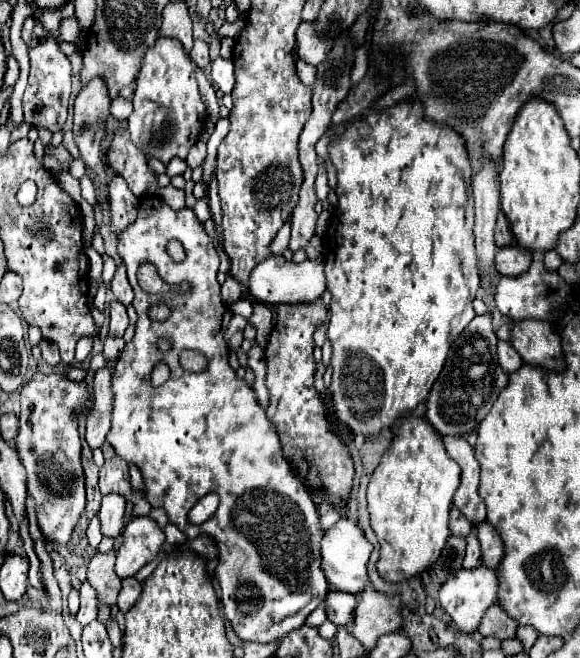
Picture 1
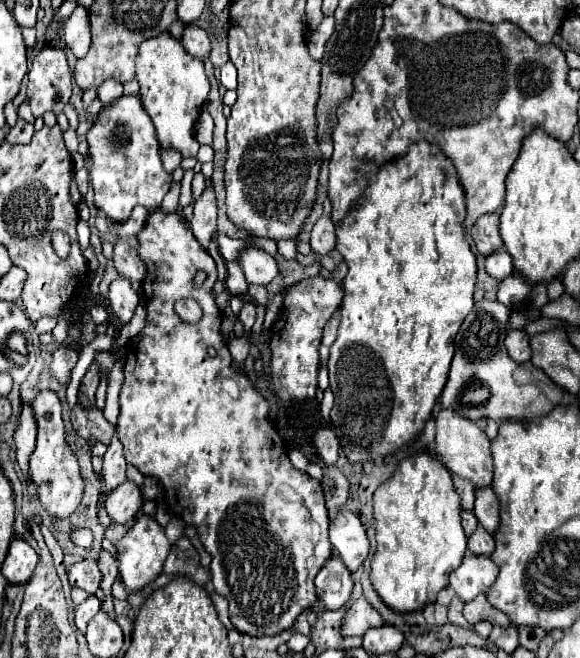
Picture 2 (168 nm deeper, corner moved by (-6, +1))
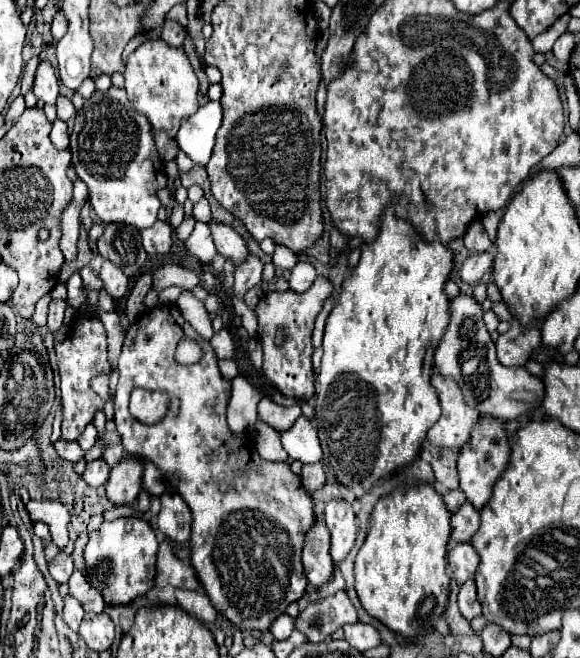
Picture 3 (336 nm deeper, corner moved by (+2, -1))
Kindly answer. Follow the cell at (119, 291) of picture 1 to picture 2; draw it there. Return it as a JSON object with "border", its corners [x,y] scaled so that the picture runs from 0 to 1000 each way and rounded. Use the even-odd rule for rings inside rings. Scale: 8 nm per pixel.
{"border":[[[210,360],[197,372],[197,403],[207,421],[228,430],[228,439],[245,439],[245,424],[252,421],[248,400],[234,391],[234,360]]]}

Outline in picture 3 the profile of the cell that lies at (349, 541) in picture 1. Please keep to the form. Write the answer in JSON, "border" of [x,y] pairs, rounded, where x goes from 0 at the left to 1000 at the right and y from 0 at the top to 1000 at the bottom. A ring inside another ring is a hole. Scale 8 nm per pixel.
{"border":[[[576,758],[562,767],[559,786],[566,807],[572,813],[572,828],[569,828],[572,853],[586,856],[603,840],[614,819],[614,783],[603,764]]]}

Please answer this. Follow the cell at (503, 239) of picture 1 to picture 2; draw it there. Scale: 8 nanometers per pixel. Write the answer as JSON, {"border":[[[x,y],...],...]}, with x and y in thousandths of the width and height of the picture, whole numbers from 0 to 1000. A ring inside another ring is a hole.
{"border":[[[862,321],[828,330],[821,336],[821,342],[810,348],[810,357],[821,369],[821,378],[831,388],[869,378],[869,366],[862,360]]]}

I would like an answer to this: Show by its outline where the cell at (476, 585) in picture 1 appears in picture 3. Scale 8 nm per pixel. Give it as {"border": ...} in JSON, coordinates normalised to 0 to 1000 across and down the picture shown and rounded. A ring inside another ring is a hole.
{"border":[[[786,825],[772,837],[772,859],[790,886],[800,886],[803,880],[817,877],[824,856],[828,847],[821,843],[821,834],[810,825]]]}

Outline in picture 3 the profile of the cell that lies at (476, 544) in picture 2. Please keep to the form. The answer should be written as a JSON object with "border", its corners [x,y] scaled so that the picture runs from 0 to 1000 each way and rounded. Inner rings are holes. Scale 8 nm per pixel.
{"border":[[[803,758],[783,780],[776,780],[779,789],[779,810],[776,810],[776,825],[803,825],[810,822],[814,810],[821,801],[828,801],[828,786],[824,774]]]}

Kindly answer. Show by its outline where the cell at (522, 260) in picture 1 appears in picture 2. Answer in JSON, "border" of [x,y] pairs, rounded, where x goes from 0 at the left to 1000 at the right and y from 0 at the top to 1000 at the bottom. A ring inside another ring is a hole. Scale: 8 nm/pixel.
{"border":[[[855,381],[855,384],[841,388],[838,391],[838,412],[841,412],[841,418],[848,418],[855,424],[879,421],[886,415],[883,391],[872,381]]]}

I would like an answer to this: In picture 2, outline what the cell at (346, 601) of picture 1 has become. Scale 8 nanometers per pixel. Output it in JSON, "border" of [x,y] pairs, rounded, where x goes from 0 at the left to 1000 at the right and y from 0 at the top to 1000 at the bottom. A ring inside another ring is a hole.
{"border":[[[583,847],[562,853],[559,865],[545,874],[545,901],[569,929],[583,929],[600,916],[607,901],[607,874],[593,865],[593,856]]]}

